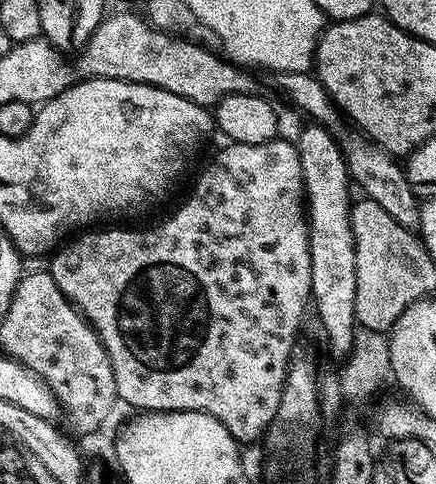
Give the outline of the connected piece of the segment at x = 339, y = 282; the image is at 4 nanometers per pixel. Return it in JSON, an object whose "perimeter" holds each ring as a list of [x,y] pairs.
{"perimeter":[[[313,121],[307,124],[296,138],[296,146],[300,157],[304,203],[308,208],[312,311],[318,314],[318,323],[326,334],[326,343],[331,353],[346,357],[353,347],[353,329],[358,325],[356,249],[350,220],[352,180],[346,168],[346,158],[342,155],[342,146],[330,133],[331,128]]]}

